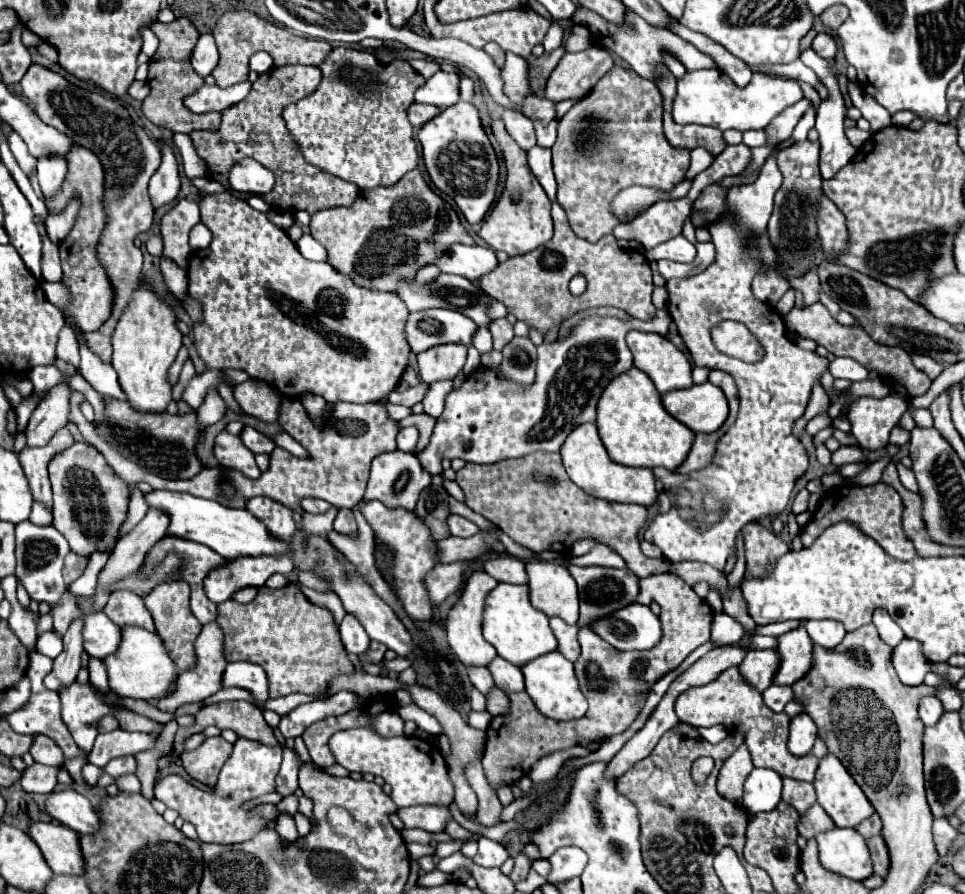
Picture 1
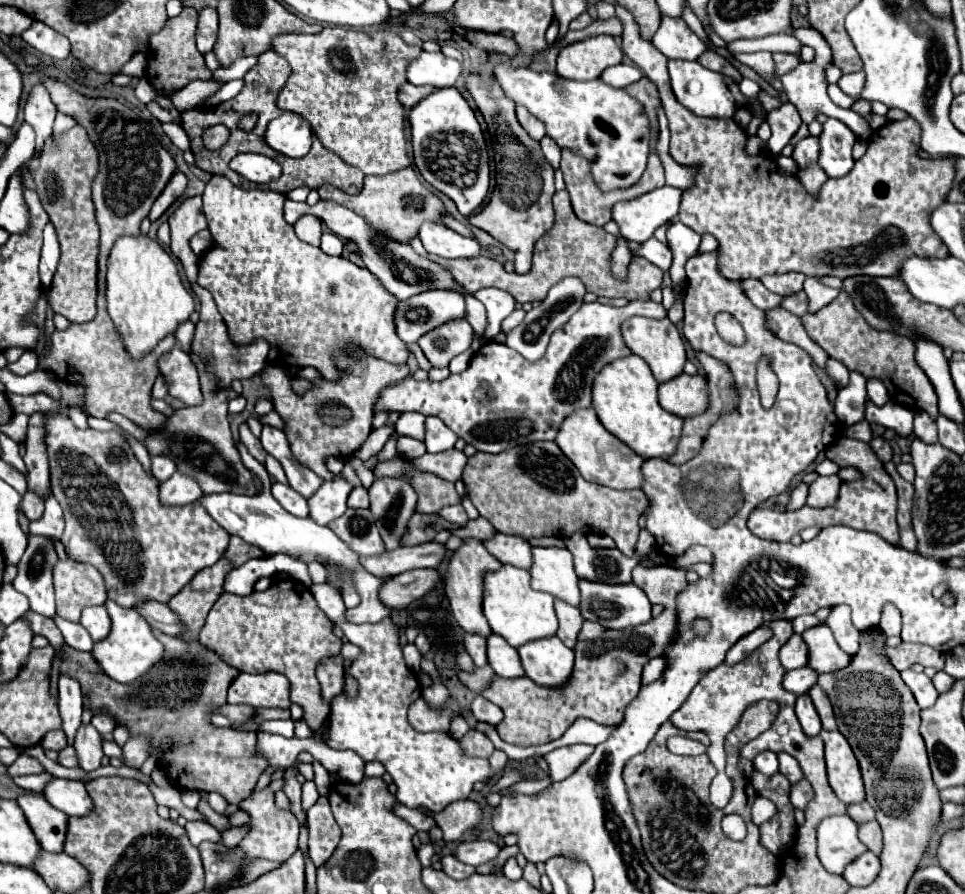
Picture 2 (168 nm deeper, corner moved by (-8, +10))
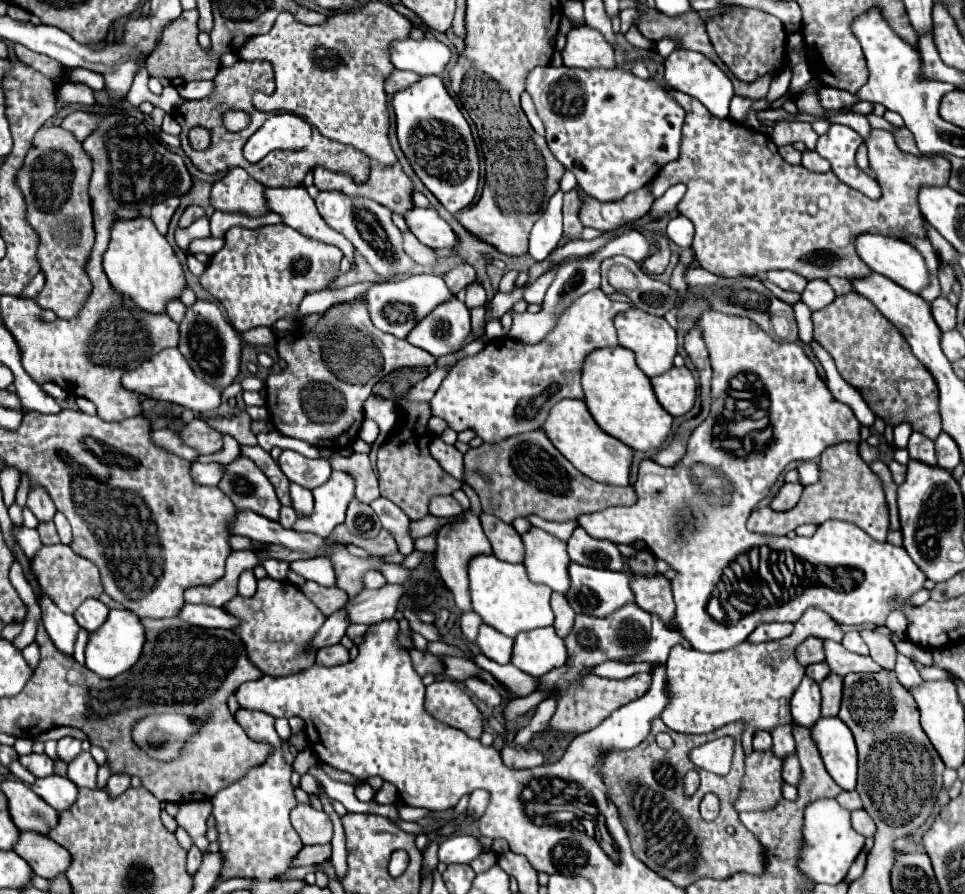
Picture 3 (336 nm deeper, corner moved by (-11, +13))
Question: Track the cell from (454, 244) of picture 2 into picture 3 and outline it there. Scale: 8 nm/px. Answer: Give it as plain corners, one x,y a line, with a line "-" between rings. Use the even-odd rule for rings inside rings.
413,208
405,214
405,220
419,242
433,250
455,250
461,244
461,238
433,208

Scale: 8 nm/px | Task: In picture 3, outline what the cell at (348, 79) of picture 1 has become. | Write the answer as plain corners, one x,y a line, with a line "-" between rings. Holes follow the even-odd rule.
369,2
363,10
339,12
319,26
301,24
289,12
283,12
267,34
249,38
239,52
241,60
269,60
275,70
275,94
267,96
263,104
255,104
255,108
263,112
297,112
299,116
309,120
323,136
361,150
369,160
375,160
381,166
391,166
397,162
397,156
389,142
389,98
383,86
393,72
393,64
389,58
391,44
395,40
409,38
411,30
413,24
397,10
393,10
387,2

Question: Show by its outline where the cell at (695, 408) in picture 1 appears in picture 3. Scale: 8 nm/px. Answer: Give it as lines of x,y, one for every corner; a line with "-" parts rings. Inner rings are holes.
687,366
671,368
669,372
651,378
657,400
671,416
687,414
697,398
697,382

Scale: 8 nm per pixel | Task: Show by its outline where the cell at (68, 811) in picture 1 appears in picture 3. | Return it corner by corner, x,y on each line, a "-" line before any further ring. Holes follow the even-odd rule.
59,774
37,778
37,782
31,788
57,812
71,808
79,794
79,788
69,778
63,778

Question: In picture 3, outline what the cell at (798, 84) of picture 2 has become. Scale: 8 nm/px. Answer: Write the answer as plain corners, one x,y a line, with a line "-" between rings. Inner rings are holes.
787,68
787,70
779,70
779,74
775,74
775,76
773,76
771,90
769,90
769,94
767,94
765,102
767,102
767,104
777,102
777,100
785,94
785,90
787,90
787,84
789,84
789,82
791,82
791,70
789,70
789,68

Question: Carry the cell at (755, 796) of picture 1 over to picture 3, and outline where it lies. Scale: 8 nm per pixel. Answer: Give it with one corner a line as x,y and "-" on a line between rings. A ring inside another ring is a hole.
757,732
755,738
753,738
753,750
757,752
769,752
773,746
773,740
771,740
771,734
769,732

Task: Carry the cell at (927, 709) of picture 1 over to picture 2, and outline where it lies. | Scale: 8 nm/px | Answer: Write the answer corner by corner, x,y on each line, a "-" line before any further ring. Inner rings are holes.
904,669
900,675
902,675
904,683
910,687
910,691
914,693
916,703
918,703
922,709
932,707
932,705
936,703
938,691
934,689
930,677
926,677
924,673
916,673
916,671
912,671
912,669

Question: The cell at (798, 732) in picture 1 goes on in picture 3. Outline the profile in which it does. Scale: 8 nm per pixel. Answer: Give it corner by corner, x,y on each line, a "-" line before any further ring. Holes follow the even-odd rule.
803,678
791,698
791,714
795,724
813,728
813,724
821,718
821,694
817,682

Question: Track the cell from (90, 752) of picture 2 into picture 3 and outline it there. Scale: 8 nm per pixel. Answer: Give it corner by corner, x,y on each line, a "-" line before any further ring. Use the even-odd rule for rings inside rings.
81,752
73,762
69,762
67,778
75,782
79,788
95,788
97,786
97,762
91,752

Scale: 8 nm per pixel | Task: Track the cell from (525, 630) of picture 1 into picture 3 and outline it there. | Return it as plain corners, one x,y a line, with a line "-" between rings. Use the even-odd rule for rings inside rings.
475,556
469,562
469,582
471,582
471,602
473,610
483,618
485,624
503,632
509,638
515,638
519,632
553,626
555,614
549,604
551,588
533,584
527,578
523,564
509,564
497,556

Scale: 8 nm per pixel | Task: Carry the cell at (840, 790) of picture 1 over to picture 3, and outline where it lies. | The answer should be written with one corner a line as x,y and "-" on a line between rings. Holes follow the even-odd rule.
819,718
811,736
831,778
843,790
857,786
857,748
851,730
839,718

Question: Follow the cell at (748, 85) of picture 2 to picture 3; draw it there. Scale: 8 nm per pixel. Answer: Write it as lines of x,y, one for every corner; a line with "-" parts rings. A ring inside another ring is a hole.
733,96
731,106
729,106
731,118
743,124
743,122
747,120
747,114
749,114
751,108
753,108
753,100
751,100
751,98
745,98
745,96

